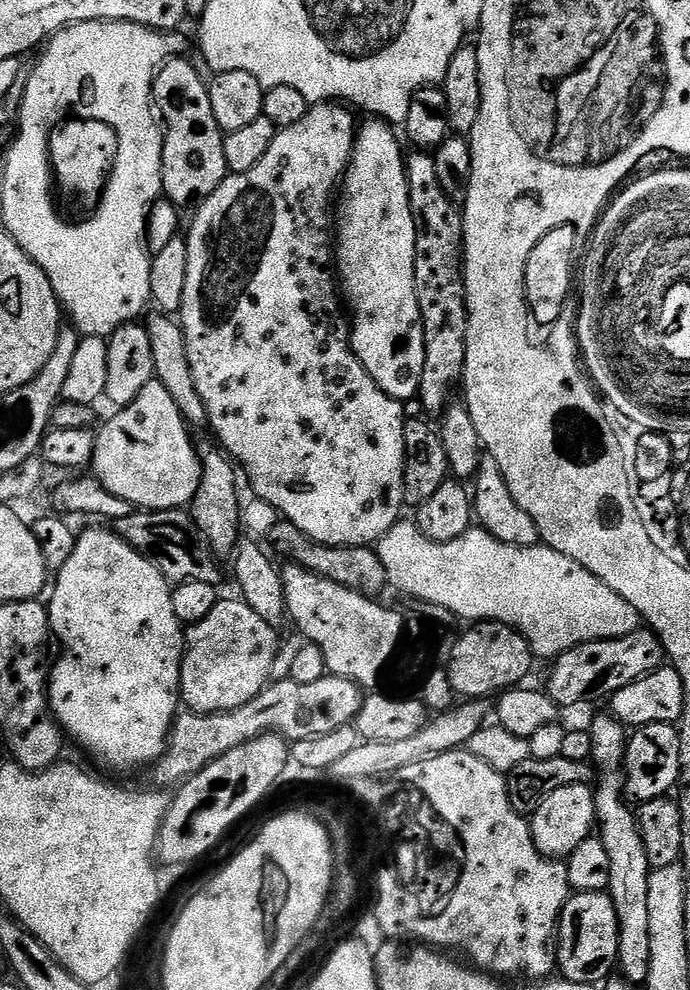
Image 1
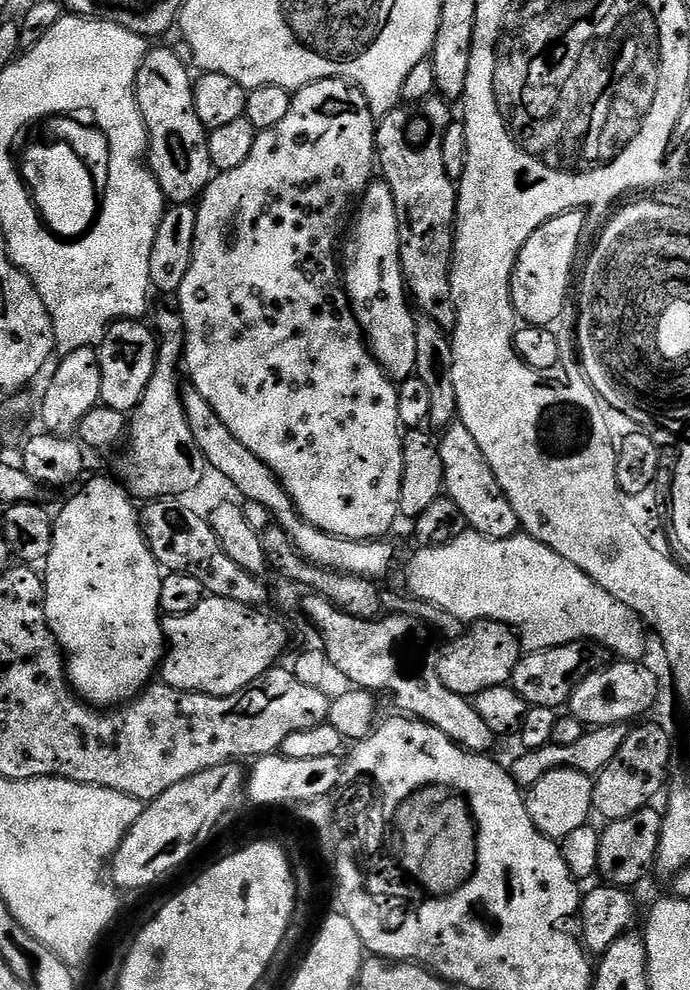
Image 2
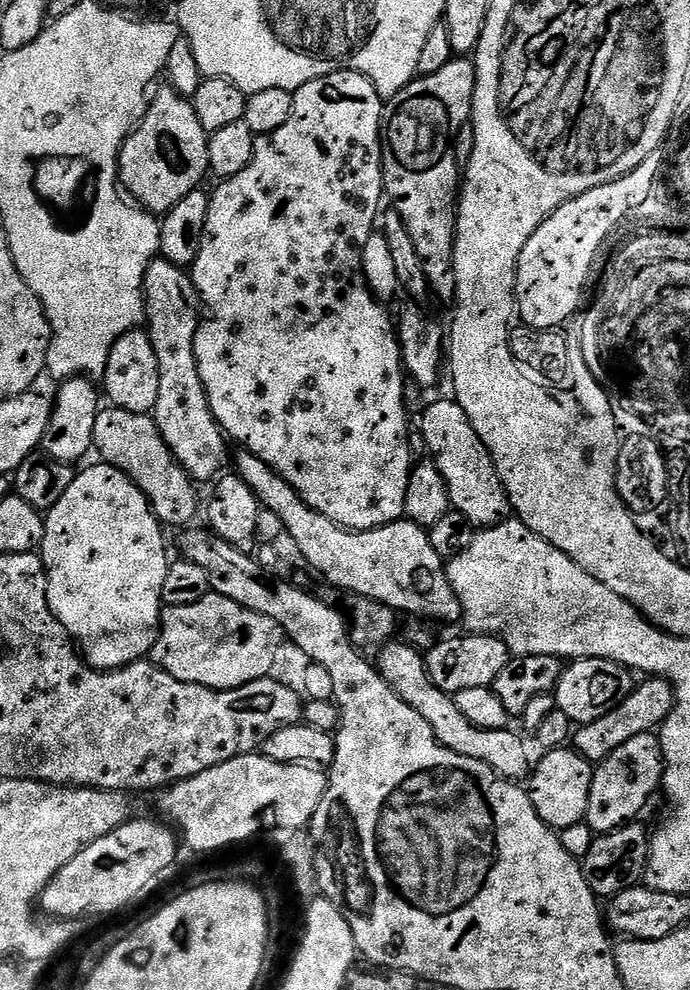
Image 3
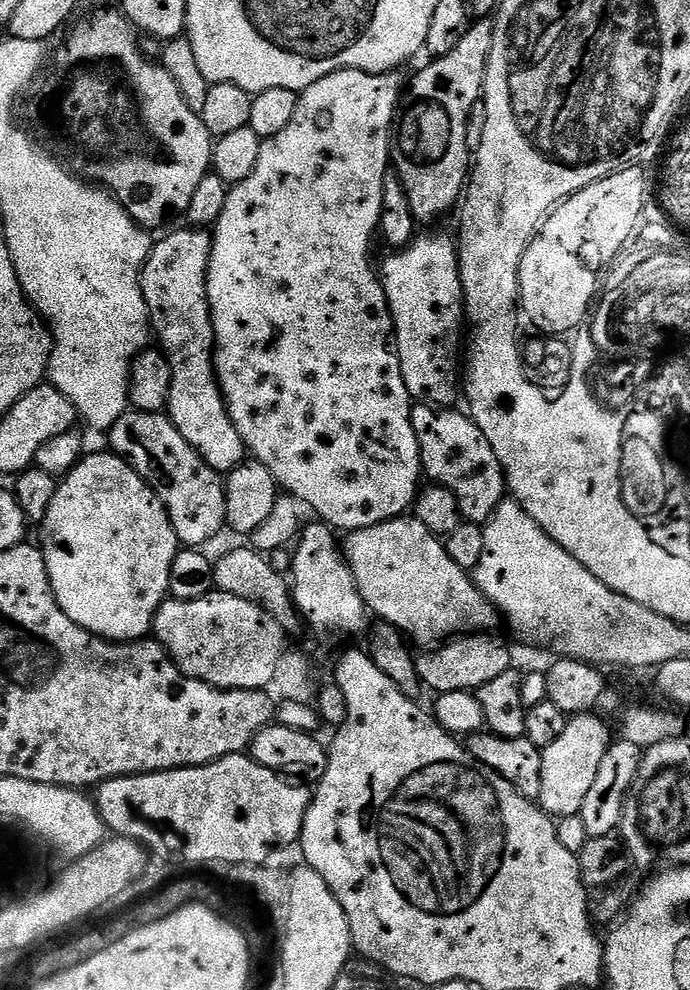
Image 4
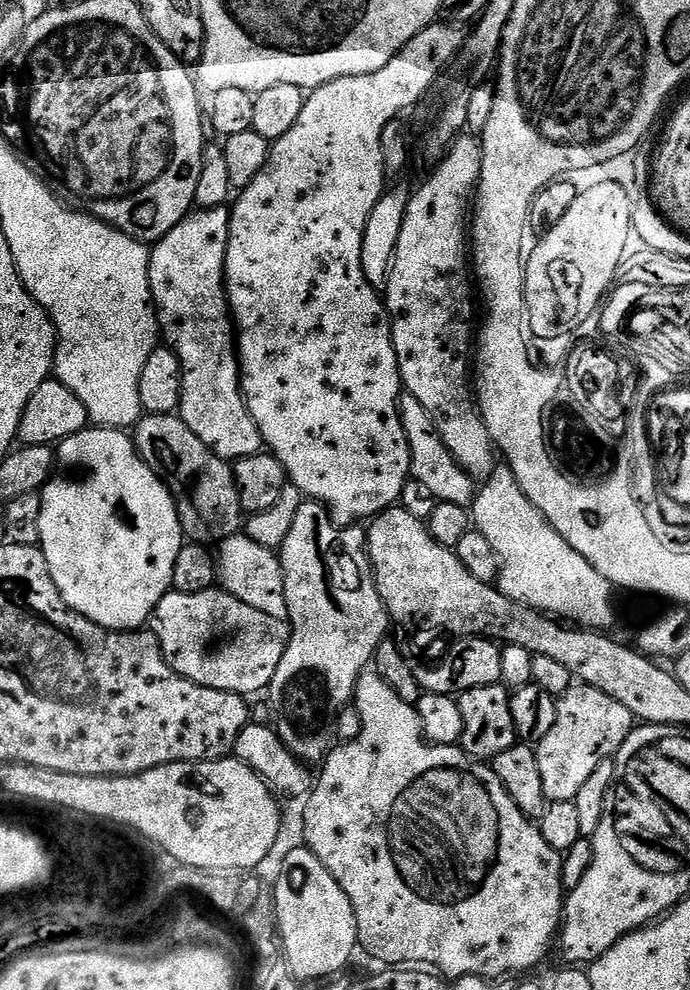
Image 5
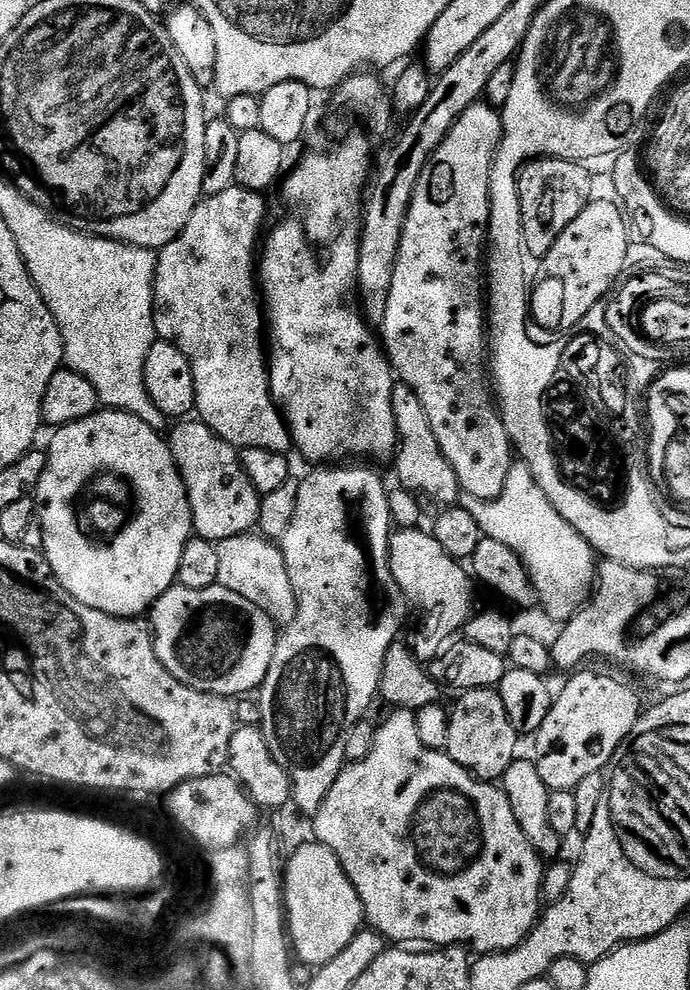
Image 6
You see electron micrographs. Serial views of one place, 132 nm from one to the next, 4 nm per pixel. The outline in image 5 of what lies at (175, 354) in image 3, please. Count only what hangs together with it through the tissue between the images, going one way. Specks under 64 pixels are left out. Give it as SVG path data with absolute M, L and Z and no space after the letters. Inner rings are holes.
M227 207L193 210L170 234L156 241L148 257L148 281L156 310L159 331L175 352L184 373L178 415L180 419L206 442L214 454L229 462L242 460L259 453L262 448L260 431L248 409L244 389L240 386L240 358L238 333L234 327L232 310L228 306L228 289L224 287L224 263L228 249Z

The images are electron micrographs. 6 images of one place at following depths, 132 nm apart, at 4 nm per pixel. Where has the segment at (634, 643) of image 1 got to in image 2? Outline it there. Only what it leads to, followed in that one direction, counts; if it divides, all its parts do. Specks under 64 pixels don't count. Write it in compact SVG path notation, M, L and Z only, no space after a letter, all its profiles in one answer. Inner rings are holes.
M579 640L566 646L554 646L537 652L524 652L518 666L514 666L510 686L531 707L546 706L557 710L563 709L571 700L578 682L590 673L605 667L605 649L598 644Z

